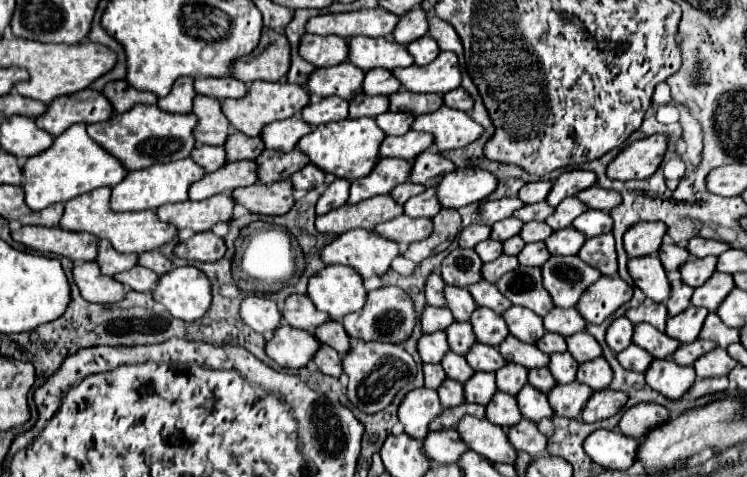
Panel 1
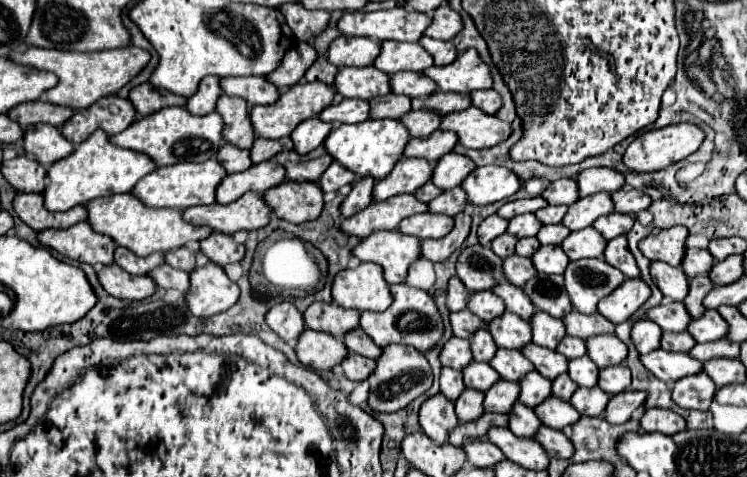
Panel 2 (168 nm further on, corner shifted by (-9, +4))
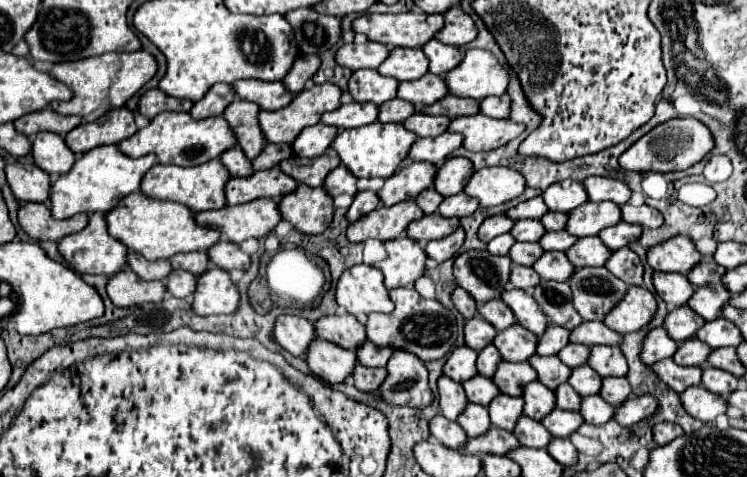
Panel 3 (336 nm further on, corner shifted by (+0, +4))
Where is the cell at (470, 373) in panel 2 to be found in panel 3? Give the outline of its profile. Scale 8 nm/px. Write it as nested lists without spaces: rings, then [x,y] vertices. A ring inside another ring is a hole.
[[[473,376],[473,380],[467,380],[463,384],[469,402],[473,404],[481,404],[481,406],[489,406],[493,398],[497,398],[501,394],[501,390],[495,386],[495,382],[491,378],[483,378],[483,376]]]

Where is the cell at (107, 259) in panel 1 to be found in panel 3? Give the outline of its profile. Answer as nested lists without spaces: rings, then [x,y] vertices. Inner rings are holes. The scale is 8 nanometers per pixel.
[[[129,250],[129,268],[141,276],[143,280],[167,280],[171,274],[171,262],[169,260],[145,260],[141,254]]]

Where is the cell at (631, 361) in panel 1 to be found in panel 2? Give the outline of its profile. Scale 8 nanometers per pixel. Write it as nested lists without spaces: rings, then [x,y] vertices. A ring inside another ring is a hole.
[[[660,348],[656,352],[640,356],[640,362],[656,378],[660,378],[668,384],[672,384],[672,382],[676,382],[684,376],[702,372],[702,364],[698,364],[698,360],[690,360],[690,356],[686,356],[686,354],[666,352],[666,350],[660,350]]]

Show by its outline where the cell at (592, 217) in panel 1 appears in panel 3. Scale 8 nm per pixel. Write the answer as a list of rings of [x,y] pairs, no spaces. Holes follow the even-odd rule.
[[[615,224],[613,228],[605,228],[605,232],[599,232],[599,238],[609,246],[609,250],[619,250],[629,246],[631,242],[641,238],[643,228],[641,226],[631,226],[631,224]]]

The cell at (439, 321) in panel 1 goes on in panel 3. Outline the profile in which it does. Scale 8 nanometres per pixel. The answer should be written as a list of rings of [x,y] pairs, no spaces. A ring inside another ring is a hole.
[[[481,316],[465,322],[465,342],[469,348],[473,348],[477,352],[481,348],[493,344],[495,336],[497,336],[497,330],[487,320],[483,320]]]

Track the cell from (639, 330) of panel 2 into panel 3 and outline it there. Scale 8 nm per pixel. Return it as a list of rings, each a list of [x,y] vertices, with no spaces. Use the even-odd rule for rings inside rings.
[[[655,328],[645,338],[645,344],[641,350],[641,360],[645,360],[645,364],[651,366],[663,358],[673,358],[677,348],[679,348],[679,344],[669,338],[665,328]]]

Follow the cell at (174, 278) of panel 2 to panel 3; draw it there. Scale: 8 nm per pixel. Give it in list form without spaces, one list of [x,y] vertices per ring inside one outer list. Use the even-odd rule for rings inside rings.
[[[173,270],[167,280],[169,294],[177,298],[191,298],[191,294],[195,292],[195,284],[197,284],[197,276],[193,276],[187,270]]]

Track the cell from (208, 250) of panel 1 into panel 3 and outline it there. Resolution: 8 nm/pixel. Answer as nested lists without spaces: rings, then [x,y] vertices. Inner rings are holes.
[[[219,240],[209,250],[209,260],[223,270],[233,270],[233,268],[247,270],[251,266],[251,258],[239,248],[239,244],[225,242],[225,240]]]

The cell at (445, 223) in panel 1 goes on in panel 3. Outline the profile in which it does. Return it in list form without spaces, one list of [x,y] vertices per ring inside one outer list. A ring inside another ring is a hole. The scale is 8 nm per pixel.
[[[459,226],[457,232],[453,232],[453,236],[447,236],[447,238],[441,238],[441,240],[435,240],[435,242],[429,242],[425,246],[425,252],[429,258],[437,260],[437,262],[445,262],[449,258],[455,258],[459,248],[463,246],[463,240],[465,240],[465,232],[463,228]]]

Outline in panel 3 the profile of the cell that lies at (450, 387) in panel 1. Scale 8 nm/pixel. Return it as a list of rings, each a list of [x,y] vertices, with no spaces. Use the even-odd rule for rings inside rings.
[[[469,404],[469,408],[465,408],[465,416],[461,416],[459,424],[465,428],[469,438],[477,438],[491,428],[489,412],[487,412],[487,408],[481,408],[479,404]]]

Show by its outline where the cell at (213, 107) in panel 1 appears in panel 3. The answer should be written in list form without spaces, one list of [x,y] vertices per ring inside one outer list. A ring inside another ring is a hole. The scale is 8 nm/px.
[[[237,98],[223,114],[223,118],[229,122],[233,132],[237,134],[239,146],[243,148],[243,152],[249,160],[257,158],[267,144],[267,140],[261,132],[259,120],[257,120],[259,112],[261,112],[261,108],[255,102]]]

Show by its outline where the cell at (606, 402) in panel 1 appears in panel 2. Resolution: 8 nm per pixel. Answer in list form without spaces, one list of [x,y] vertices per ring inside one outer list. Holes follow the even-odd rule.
[[[624,390],[620,394],[610,396],[610,402],[604,410],[604,418],[610,424],[622,424],[626,420],[630,420],[632,412],[646,400],[646,392],[638,392],[638,390]]]

